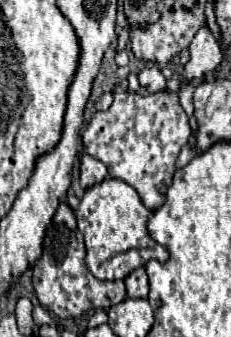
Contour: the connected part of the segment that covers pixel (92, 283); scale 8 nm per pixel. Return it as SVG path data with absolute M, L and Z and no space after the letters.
M62 200L52 224L46 230L44 236L44 254L42 258L32 266L32 284L36 290L36 296L44 308L48 308L58 318L72 318L80 316L88 310L108 310L114 304L120 304L126 298L124 280L98 280L90 274L86 268L86 248L82 232L76 226L76 216L72 208Z

